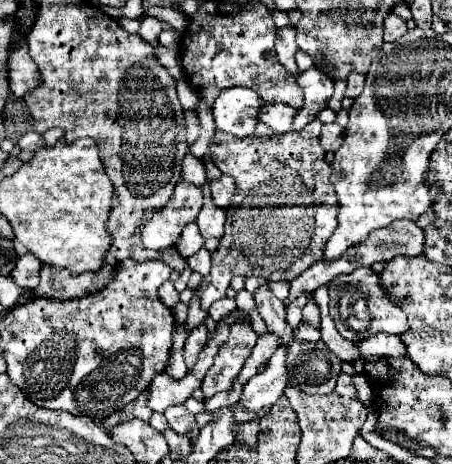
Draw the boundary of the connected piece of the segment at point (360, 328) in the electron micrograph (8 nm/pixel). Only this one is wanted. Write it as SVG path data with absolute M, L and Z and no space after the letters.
M357 268L351 274L345 276L337 276L329 286L329 312L331 318L339 330L339 334L347 340L351 340L353 344L375 336L375 334L395 334L401 336L403 332L407 332L409 324L407 324L407 314L393 304L393 298L389 296L389 292L383 288L379 276L371 270L371 268Z

